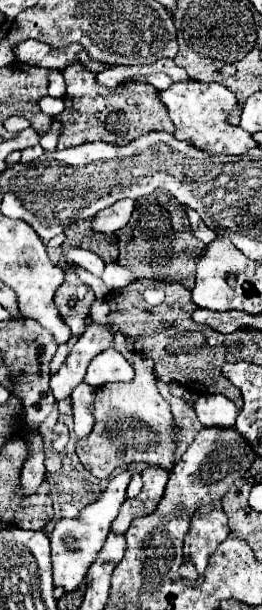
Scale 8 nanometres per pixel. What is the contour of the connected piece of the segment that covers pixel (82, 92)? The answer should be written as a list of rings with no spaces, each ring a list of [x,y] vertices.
[[[78,62],[66,66],[62,74],[66,80],[66,110],[56,116],[56,120],[64,124],[62,136],[58,140],[58,150],[92,140],[104,140],[116,146],[124,146],[150,130],[164,130],[170,134],[174,132],[174,124],[168,116],[166,104],[160,100],[160,92],[154,86],[144,82],[128,82],[116,88],[106,88],[96,80],[98,74],[86,70],[86,66]]]

